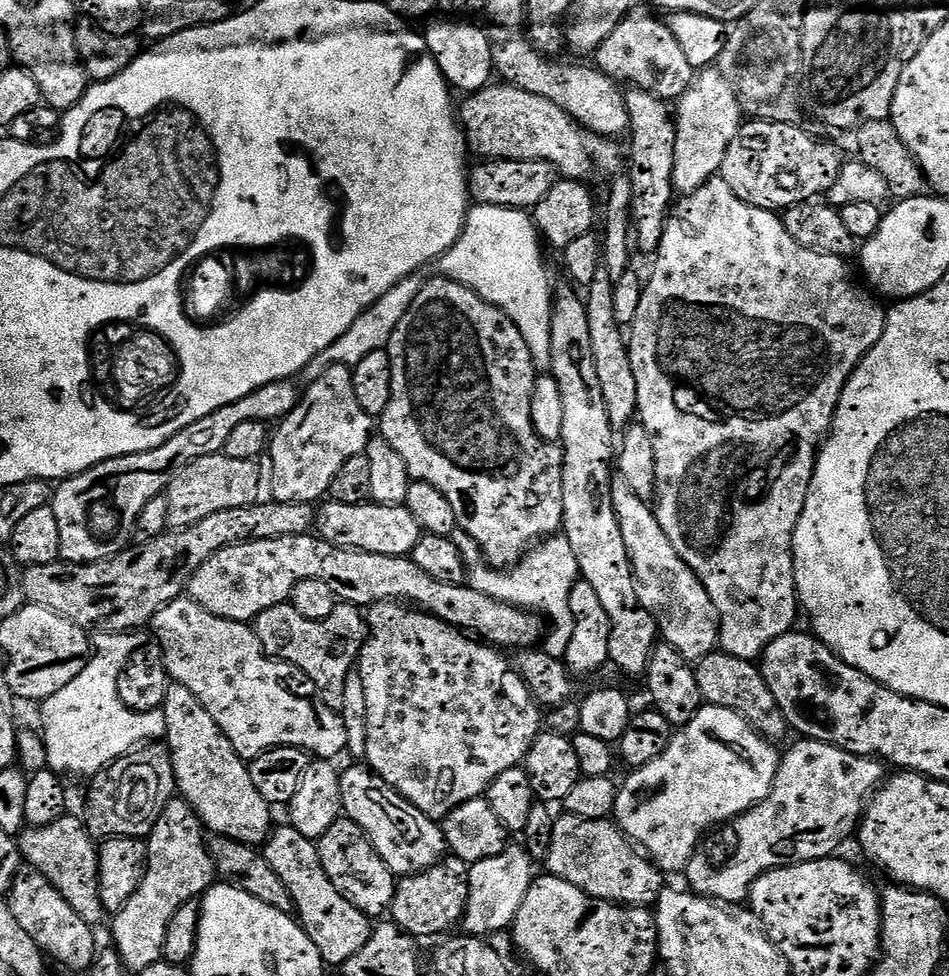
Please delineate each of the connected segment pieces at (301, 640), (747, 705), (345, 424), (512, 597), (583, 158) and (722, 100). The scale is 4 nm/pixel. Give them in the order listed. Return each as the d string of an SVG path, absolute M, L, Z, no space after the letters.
M285 602L256 617L254 627L260 645L269 656L305 672L320 691L326 706L342 712L347 676L357 667L369 634L365 613L357 605L340 602L330 618L311 620L302 618L291 602Z
M723 650L711 652L709 656L695 661L698 690L707 703L734 710L752 729L769 742L784 740L790 736L788 719L774 702L774 694L770 694L770 686L766 686L764 675L753 661L734 658Z
M335 364L303 389L299 406L275 425L270 436L270 467L274 474L274 500L315 505L328 496L334 474L350 458L363 456L374 439L374 418L362 410L354 392L352 368Z
M459 530L454 532L452 539L463 556L468 586L507 604L539 611L551 622L551 628L547 631L544 640L544 650L555 660L565 659L576 626L576 620L569 606L569 598L580 579L578 560L574 550L571 549L567 535L557 534L545 539L540 545L529 549L521 557L519 564L507 569L490 568L480 546L472 544L469 535L465 532Z
M493 83L482 89L481 92L473 92L463 97L464 101L458 104L458 119L460 127L464 129L464 138L468 142L469 149L476 152L485 161L489 160L541 160L555 165L561 177L570 180L587 181L587 176L595 172L601 172L607 178L615 177L623 173L626 168L626 152L619 148L615 139L600 136L588 128L584 128L572 116L546 98L536 94L526 93L508 83Z
M703 69L676 106L673 189L681 195L688 195L713 179L725 161L730 142L743 123L744 111L732 84L719 69Z

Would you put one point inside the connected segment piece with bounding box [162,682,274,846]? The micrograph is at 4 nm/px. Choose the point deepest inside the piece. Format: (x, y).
(212, 778)

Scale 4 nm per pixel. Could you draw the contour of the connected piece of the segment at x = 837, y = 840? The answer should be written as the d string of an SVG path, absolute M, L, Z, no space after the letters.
M807 738L797 739L797 744L787 753L786 751L780 757L780 765L776 771L776 777L772 783L770 794L761 802L756 804L749 812L744 812L740 816L729 820L727 824L717 827L715 830L707 833L701 839L700 847L696 849L695 854L690 858L686 869L686 877L688 876L687 887L695 892L697 896L704 896L707 900L715 900L721 904L729 906L740 906L751 897L752 887L754 882L758 882L758 878L762 874L766 874L775 868L789 868L792 864L801 864L802 862L810 862L811 860L827 860L836 852L848 839L857 835L860 827L860 822L864 814L865 808L868 806L868 801L872 799L877 788L884 783L886 779L885 765L881 761L870 756L855 756L850 754L846 749L839 748L833 744L826 742L818 742Z

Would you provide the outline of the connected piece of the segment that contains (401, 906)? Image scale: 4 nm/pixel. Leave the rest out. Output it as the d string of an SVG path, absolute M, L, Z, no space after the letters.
M454 855L435 864L430 870L403 877L397 883L394 902L390 909L391 923L417 938L436 936L439 932L451 933L452 927L464 919L468 905L468 870L470 865Z

